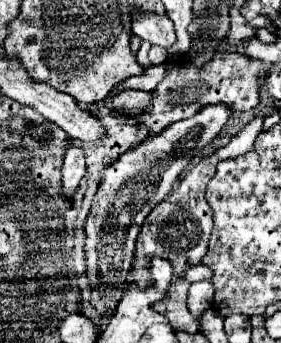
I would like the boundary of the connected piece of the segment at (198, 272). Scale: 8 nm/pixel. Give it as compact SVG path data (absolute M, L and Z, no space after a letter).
M198 264L194 268L190 268L184 276L184 280L188 280L188 283L194 283L202 280L210 280L213 276L213 271L210 267L204 266L204 264Z

